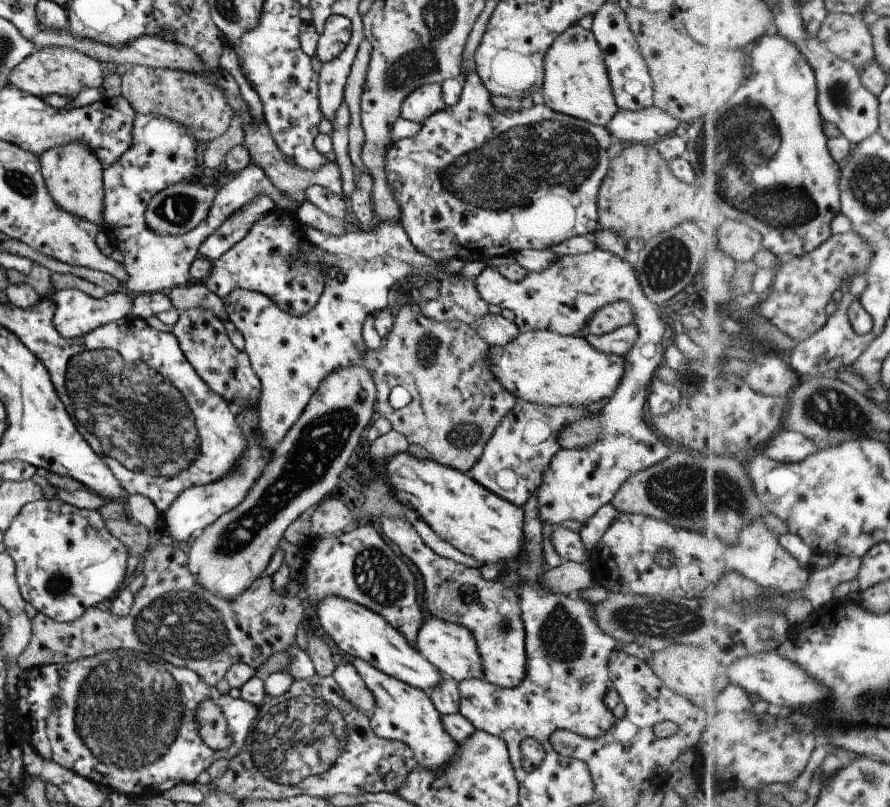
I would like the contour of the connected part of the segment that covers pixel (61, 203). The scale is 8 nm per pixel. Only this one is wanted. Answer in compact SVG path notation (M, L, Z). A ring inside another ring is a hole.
M67 142L55 148L47 148L45 152L41 152L38 160L45 188L57 207L98 226L101 222L101 210L103 210L103 204L101 204L103 164L99 163L97 156L81 142Z

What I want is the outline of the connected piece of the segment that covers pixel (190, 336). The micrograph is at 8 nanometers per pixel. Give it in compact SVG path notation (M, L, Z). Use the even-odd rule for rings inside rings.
M190 309L178 312L178 320L171 333L177 340L179 349L189 365L211 392L221 396L232 410L256 408L260 396L260 383L251 369L244 352L239 352L228 340L222 322L209 310Z

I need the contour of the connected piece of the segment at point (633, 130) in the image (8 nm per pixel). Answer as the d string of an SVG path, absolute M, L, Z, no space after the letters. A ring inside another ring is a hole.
M654 105L639 112L615 110L605 124L610 136L630 143L653 142L671 132L680 132L683 126Z

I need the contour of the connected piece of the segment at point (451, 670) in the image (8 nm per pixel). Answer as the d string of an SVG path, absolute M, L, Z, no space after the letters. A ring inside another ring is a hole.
M429 616L421 622L421 628L417 632L417 638L414 645L427 662L435 666L437 670L458 684L461 680L484 680L481 671L481 654L477 652L477 642L473 638L473 634L461 626Z

